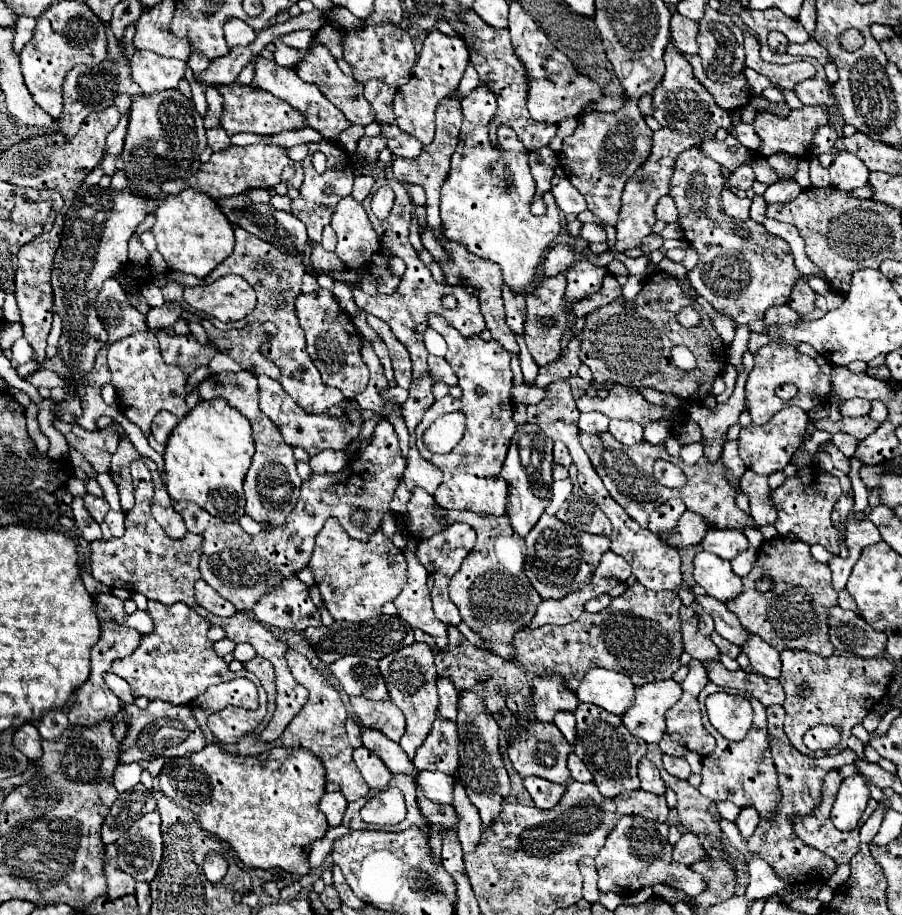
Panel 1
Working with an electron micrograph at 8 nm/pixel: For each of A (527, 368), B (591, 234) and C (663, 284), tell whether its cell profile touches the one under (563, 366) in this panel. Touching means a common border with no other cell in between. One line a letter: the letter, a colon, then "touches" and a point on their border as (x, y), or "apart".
A: touches (535, 375)
B: apart
C: touches (579, 349)

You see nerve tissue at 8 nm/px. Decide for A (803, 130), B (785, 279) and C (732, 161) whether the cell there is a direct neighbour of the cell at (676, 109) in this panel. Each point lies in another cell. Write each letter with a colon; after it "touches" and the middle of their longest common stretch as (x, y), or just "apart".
A: touches (756, 135)
B: touches (674, 166)
C: touches (740, 142)

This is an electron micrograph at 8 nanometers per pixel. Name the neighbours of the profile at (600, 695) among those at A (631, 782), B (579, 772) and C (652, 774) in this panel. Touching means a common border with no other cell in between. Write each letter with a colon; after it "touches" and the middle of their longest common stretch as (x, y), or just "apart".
A: touches (601, 707)
B: apart
C: apart

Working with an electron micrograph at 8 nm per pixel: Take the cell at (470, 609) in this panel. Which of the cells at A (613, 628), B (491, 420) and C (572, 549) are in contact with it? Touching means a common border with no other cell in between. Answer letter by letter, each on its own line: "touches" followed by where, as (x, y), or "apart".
A: touches (511, 640)
B: touches (472, 512)
C: touches (526, 574)

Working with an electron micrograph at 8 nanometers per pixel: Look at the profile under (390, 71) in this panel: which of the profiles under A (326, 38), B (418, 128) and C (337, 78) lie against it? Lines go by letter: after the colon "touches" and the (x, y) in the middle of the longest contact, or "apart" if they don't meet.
A: touches (341, 43)
B: touches (410, 74)
C: touches (357, 80)

